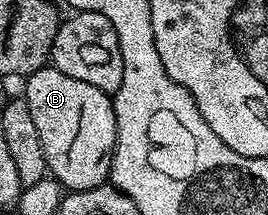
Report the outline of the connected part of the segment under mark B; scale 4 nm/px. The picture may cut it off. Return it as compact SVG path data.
M51 65L38 68L27 76L25 83L28 84L22 98L30 105L51 178L69 192L105 186L112 173L112 154L116 148L113 96L94 89L94 85L86 85L86 81L66 77L66 73Z

